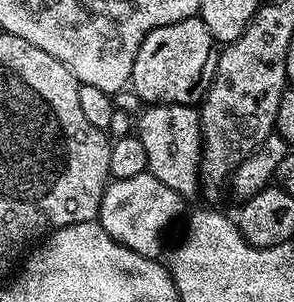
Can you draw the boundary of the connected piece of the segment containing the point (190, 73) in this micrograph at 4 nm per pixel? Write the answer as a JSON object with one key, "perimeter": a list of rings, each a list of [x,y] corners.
{"perimeter":[[[201,16],[156,27],[140,43],[140,51],[136,51],[129,88],[146,105],[197,106],[214,82],[219,52],[219,42],[214,40]]]}

